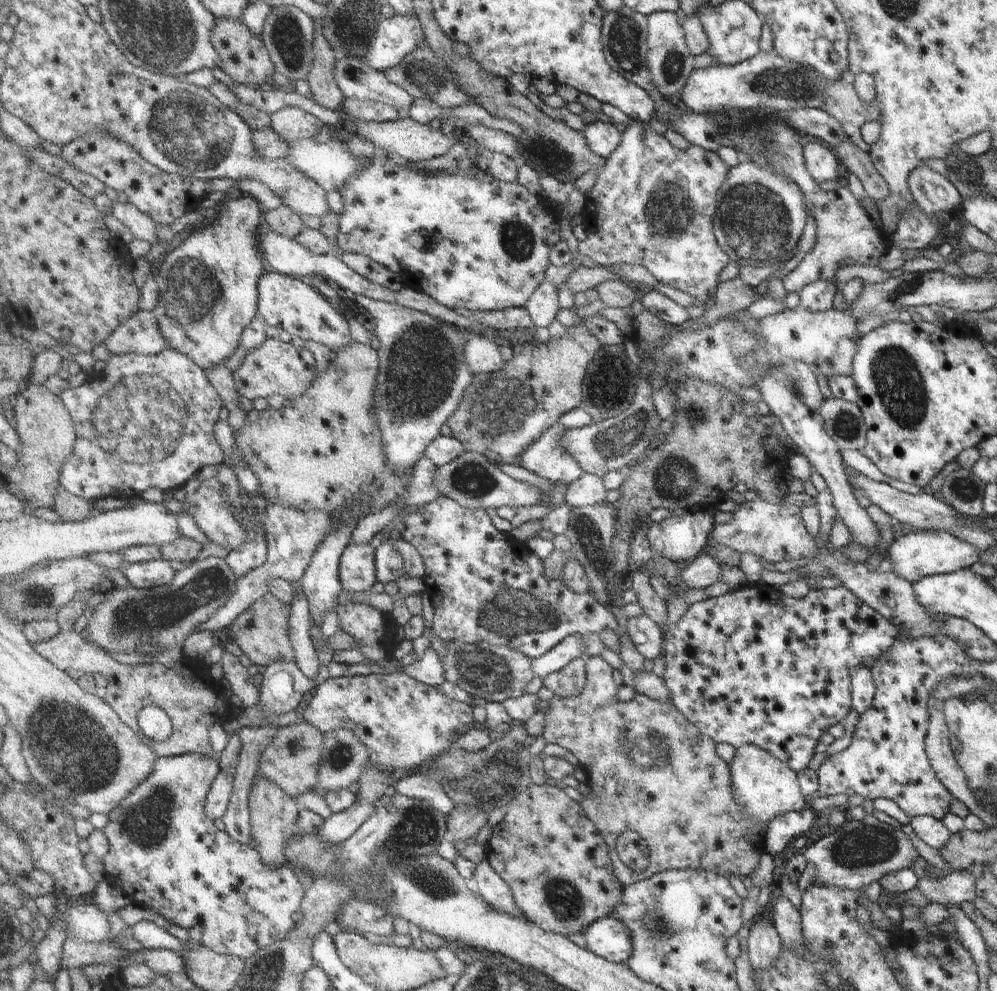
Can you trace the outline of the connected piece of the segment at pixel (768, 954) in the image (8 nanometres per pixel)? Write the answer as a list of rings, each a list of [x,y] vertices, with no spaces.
[[[761,911],[748,925],[747,958],[751,969],[762,972],[772,968],[780,954],[780,941],[769,920],[767,911]]]

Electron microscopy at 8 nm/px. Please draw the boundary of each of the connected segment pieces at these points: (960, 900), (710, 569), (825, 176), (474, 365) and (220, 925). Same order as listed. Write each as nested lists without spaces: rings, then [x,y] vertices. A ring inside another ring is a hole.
[[[962,869],[940,879],[921,878],[916,883],[916,888],[928,903],[941,907],[961,907],[965,902],[972,902],[975,897],[974,878],[969,870]]]
[[[704,553],[687,562],[687,566],[682,570],[682,584],[686,585],[687,589],[705,589],[719,580],[720,565]]]
[[[819,144],[802,146],[802,160],[815,183],[829,182],[837,178],[837,160],[832,152]]]
[[[471,336],[465,345],[467,365],[473,373],[495,373],[506,368],[506,362],[498,345],[486,336]]]
[[[197,754],[159,757],[158,762],[154,765],[154,772],[142,784],[139,784],[139,787],[135,788],[135,791],[131,792],[131,795],[127,796],[127,799],[124,799],[114,812],[108,815],[109,823],[104,829],[104,834],[110,843],[110,852],[101,861],[105,872],[109,874],[109,878],[123,890],[123,893],[132,901],[134,906],[143,906],[155,910],[158,915],[162,915],[166,920],[185,928],[193,942],[211,948],[219,955],[234,955],[247,960],[259,950],[287,939],[290,937],[291,931],[300,930],[301,926],[305,924],[301,919],[302,903],[307,888],[302,886],[297,873],[289,865],[271,869],[270,865],[263,862],[262,854],[256,848],[240,844],[233,840],[226,831],[215,828],[215,822],[210,820],[206,814],[206,799],[221,771],[217,761]]]

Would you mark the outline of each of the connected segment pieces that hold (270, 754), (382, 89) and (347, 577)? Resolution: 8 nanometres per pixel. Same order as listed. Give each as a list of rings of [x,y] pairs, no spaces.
[[[306,719],[287,727],[279,727],[273,744],[263,752],[257,776],[273,781],[289,797],[294,799],[301,794],[313,791],[318,784],[318,769],[322,758],[325,733]]]
[[[354,57],[339,58],[336,80],[346,97],[378,101],[399,112],[411,109],[415,98],[403,88],[386,79],[383,71],[368,66],[365,60]]]
[[[351,543],[340,564],[340,580],[347,591],[371,592],[378,582],[376,549],[370,543]]]

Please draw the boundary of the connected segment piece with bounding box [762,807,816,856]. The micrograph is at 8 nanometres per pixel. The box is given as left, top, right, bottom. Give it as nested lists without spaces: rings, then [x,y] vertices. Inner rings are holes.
[[[810,807],[773,818],[762,831],[766,853],[773,856],[777,852],[782,852],[791,839],[807,834],[815,824],[815,818],[815,810]]]

